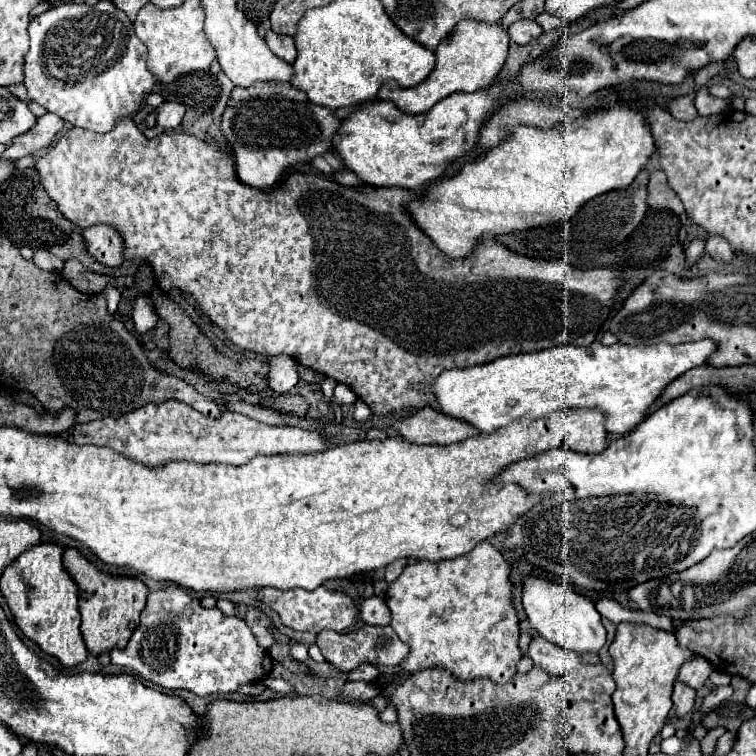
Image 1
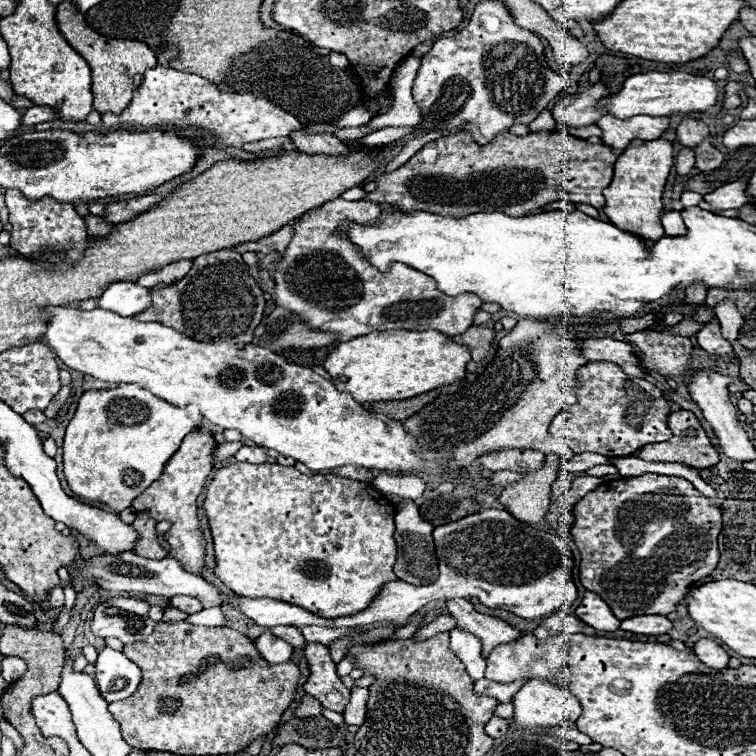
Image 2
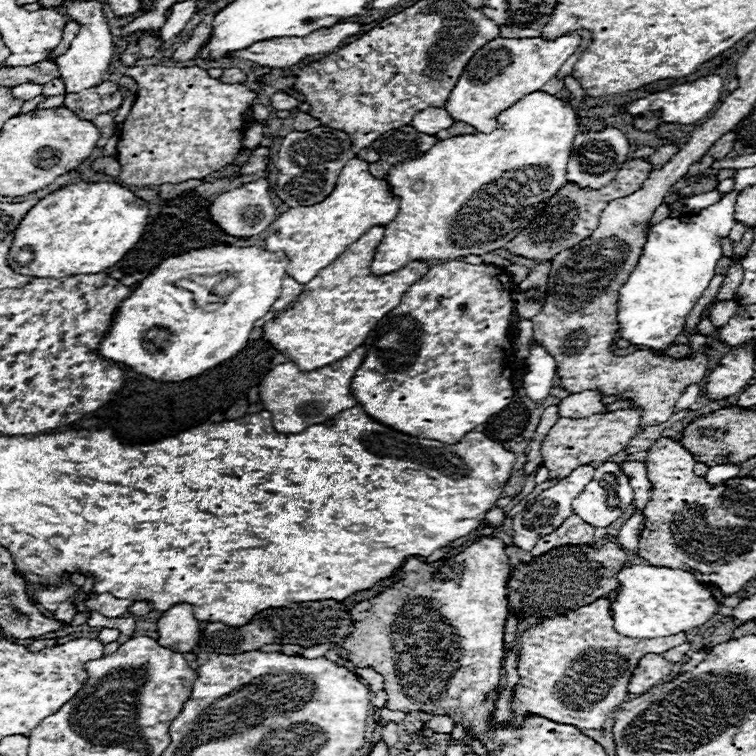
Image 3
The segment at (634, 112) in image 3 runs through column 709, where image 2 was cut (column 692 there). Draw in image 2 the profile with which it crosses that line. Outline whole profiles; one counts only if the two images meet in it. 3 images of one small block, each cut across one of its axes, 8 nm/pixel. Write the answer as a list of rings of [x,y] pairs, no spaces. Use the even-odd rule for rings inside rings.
[[[648,72],[648,74],[636,74],[630,76],[622,90],[616,94],[610,94],[606,98],[598,100],[598,108],[606,108],[606,114],[626,120],[632,116],[676,116],[676,114],[692,114],[692,112],[706,112],[712,106],[720,102],[720,86],[716,80],[710,78],[698,78],[686,72],[672,72],[672,74],[662,74],[662,72]]]

